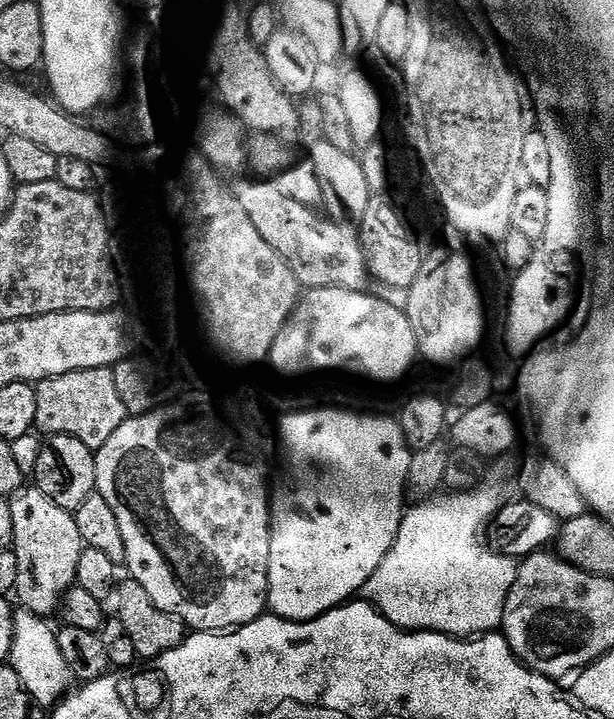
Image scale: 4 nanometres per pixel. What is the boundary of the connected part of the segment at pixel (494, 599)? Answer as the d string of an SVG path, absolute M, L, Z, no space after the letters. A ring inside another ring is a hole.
M496 464L489 470L484 482L469 492L432 494L413 503L405 511L398 538L394 546L390 546L390 554L386 554L382 566L366 582L363 599L395 628L405 632L441 632L443 636L457 638L479 638L495 633L503 625L508 592L516 582L518 564L510 557L499 556L492 551L482 537L500 509L513 499L512 491L517 491L517 488L517 465ZM494 480L500 480L500 489L492 487Z

